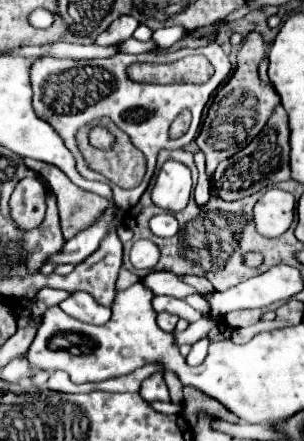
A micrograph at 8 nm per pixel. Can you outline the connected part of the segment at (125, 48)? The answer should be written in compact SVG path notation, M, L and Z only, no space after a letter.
M129 38L129 40L121 42L121 44L117 44L117 52L119 52L119 54L141 54L141 52L147 52L147 50L153 48L153 46L155 46L153 40L149 40L149 42L139 42L139 40L135 40L135 38Z

